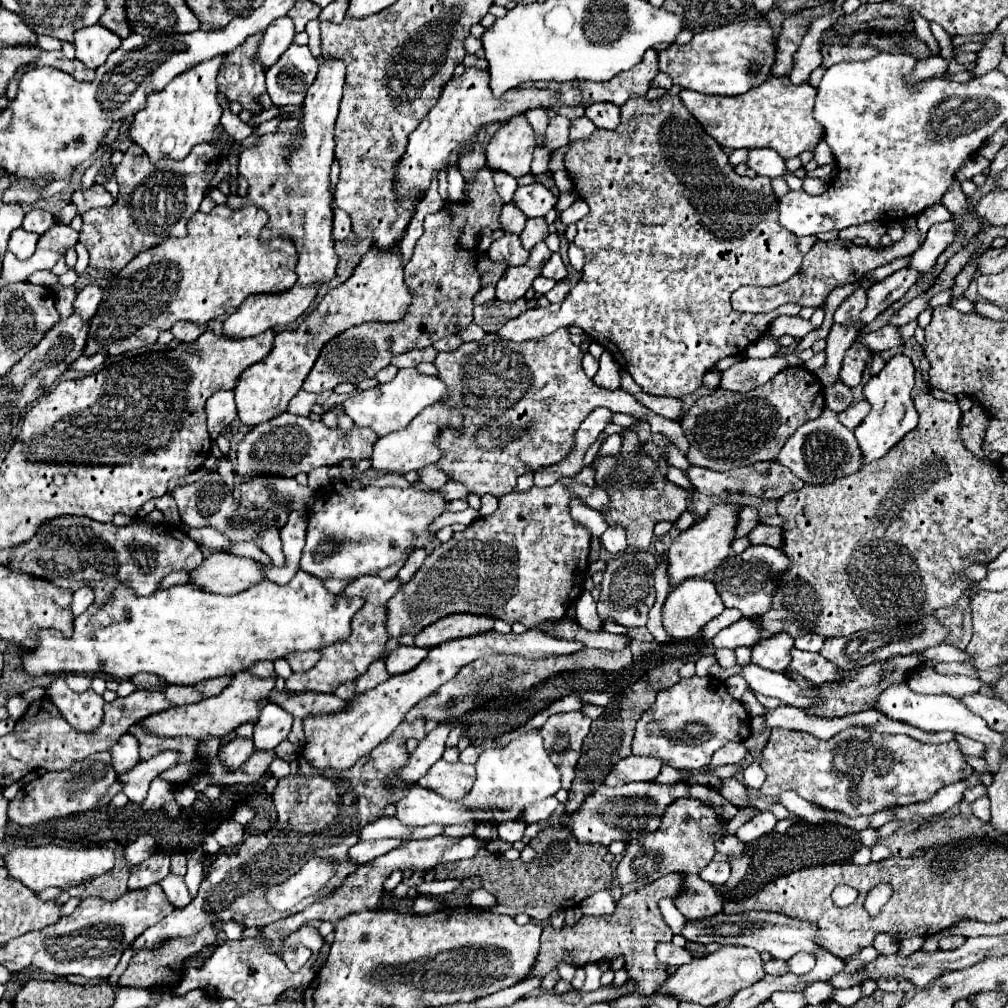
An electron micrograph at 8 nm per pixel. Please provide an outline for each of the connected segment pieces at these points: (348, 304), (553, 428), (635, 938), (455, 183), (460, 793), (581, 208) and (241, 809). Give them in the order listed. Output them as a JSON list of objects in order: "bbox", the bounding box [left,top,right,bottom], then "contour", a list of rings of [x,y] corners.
[{"bbox":[235,248,411,428],"contour":[[[371,248],[347,282],[327,292],[317,308],[309,316],[305,316],[297,330],[277,334],[273,348],[265,356],[265,360],[253,364],[241,374],[235,386],[235,402],[241,422],[253,428],[265,420],[283,414],[289,400],[301,390],[301,384],[311,372],[321,348],[331,338],[339,336],[347,328],[365,322],[397,322],[407,312],[409,304],[411,292],[403,280],[401,254],[397,252],[397,248],[387,252]]]},{"bbox":[435,328,687,496],"contour":[[[559,328],[551,336],[529,340],[523,344],[515,344],[509,340],[503,340],[495,334],[487,334],[479,342],[465,342],[455,352],[441,352],[435,358],[437,376],[447,384],[447,406],[459,408],[463,412],[463,430],[459,436],[455,432],[443,432],[439,436],[439,448],[443,448],[443,460],[437,462],[437,468],[443,470],[449,478],[449,482],[463,484],[469,494],[475,496],[505,496],[515,488],[515,482],[519,476],[523,476],[529,470],[539,470],[551,464],[559,464],[569,456],[575,444],[575,432],[579,430],[581,422],[599,406],[609,408],[611,412],[631,414],[639,416],[643,422],[651,424],[651,434],[659,433],[673,440],[673,444],[681,450],[683,456],[687,456],[687,438],[681,430],[681,426],[673,420],[667,420],[663,416],[657,416],[653,410],[645,408],[635,400],[633,394],[625,390],[603,390],[593,384],[591,378],[581,368],[583,352],[579,346],[575,346],[569,338],[567,328]]]},{"bbox":[531,874,681,996],"contour":[[[681,874],[663,876],[653,884],[647,884],[645,888],[639,888],[619,898],[617,910],[611,916],[583,916],[575,928],[555,930],[551,926],[545,926],[541,936],[541,952],[531,976],[549,974],[551,970],[557,968],[561,960],[573,966],[585,966],[589,962],[599,962],[603,958],[615,960],[617,956],[623,956],[625,960],[623,968],[629,972],[629,980],[635,980],[635,994],[639,996],[653,994],[667,980],[665,964],[661,964],[655,956],[655,944],[671,942],[673,938],[673,932],[665,924],[657,904],[661,898],[675,898],[679,890],[681,890]]]},{"bbox":[447,149,466,204],"contour":[[[457,149],[450,157],[450,170],[447,174],[449,193],[449,198],[447,200],[448,204],[465,201],[462,191],[466,182],[459,170],[458,153],[459,150]]]},{"bbox":[419,760,475,800],"contour":[[[439,760],[431,766],[431,770],[419,780],[425,788],[449,798],[449,800],[461,800],[475,782],[475,768],[467,766],[463,762],[449,764],[445,760]]]},{"bbox":[559,200,589,226],"contour":[[[577,200],[577,202],[573,202],[573,206],[569,206],[565,212],[561,212],[561,214],[559,214],[559,220],[561,220],[565,226],[569,226],[569,224],[579,222],[583,216],[587,216],[587,212],[589,212],[587,202]]]},{"bbox":[232,804,255,825],"contour":[[[240,804],[232,812],[233,819],[242,825],[250,823],[254,816],[255,811],[246,804]]]}]

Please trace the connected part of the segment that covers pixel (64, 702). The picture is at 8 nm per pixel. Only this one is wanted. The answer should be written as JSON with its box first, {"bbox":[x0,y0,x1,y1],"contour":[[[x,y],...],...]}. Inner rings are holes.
{"bbox":[47,676,105,732],"contour":[[[59,676],[47,688],[47,696],[51,698],[51,702],[55,702],[59,712],[65,716],[65,720],[73,728],[79,728],[83,732],[91,732],[101,726],[105,702],[91,688],[85,692],[73,692],[65,684],[65,680]]]}

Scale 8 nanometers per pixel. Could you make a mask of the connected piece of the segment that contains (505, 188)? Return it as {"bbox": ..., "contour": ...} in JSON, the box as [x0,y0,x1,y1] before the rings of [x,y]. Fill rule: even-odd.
{"bbox":[493,172,517,204],"contour":[[[493,172],[493,180],[495,180],[495,188],[503,200],[503,204],[513,202],[513,194],[517,188],[517,180],[505,172]]]}

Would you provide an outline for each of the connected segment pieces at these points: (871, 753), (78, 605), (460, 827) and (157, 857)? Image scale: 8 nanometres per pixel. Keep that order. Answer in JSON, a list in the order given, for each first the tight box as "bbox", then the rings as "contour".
[{"bbox":[759,726,975,816],"contour":[[[855,726],[835,734],[831,740],[819,740],[795,730],[773,730],[763,750],[761,768],[767,774],[759,790],[761,798],[777,800],[781,792],[793,790],[819,808],[847,816],[871,816],[889,806],[927,802],[943,786],[975,772],[963,760],[955,740],[931,746],[911,736],[877,734]]]},{"bbox":[71,586,93,616],"contour":[[[85,586],[85,588],[77,590],[77,592],[73,594],[73,602],[71,602],[73,616],[83,614],[91,604],[93,604],[93,592],[91,592],[91,588],[87,588],[87,586]]]},{"bbox":[445,822,475,836],"contour":[[[467,822],[467,824],[457,824],[457,826],[447,826],[445,828],[445,836],[475,836],[475,822]]]},{"bbox":[129,852,169,890],"contour":[[[155,852],[151,858],[137,864],[137,870],[129,876],[129,890],[159,884],[167,874],[169,874],[169,856],[163,852]]]}]

